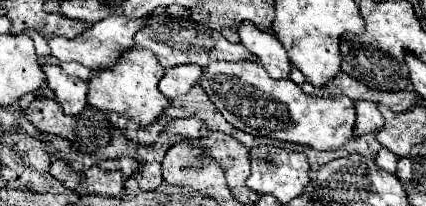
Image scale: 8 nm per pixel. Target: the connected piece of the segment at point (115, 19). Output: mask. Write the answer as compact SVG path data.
M111 16L111 18L105 18L97 24L91 26L91 30L85 30L83 34L79 34L77 38L69 40L69 38L47 38L47 44L51 48L51 54L61 60L61 62L67 62L67 60L75 60L91 70L99 70L99 68L109 68L123 50L127 48L133 48L135 46L135 32L143 26L145 20L127 20L123 16Z

